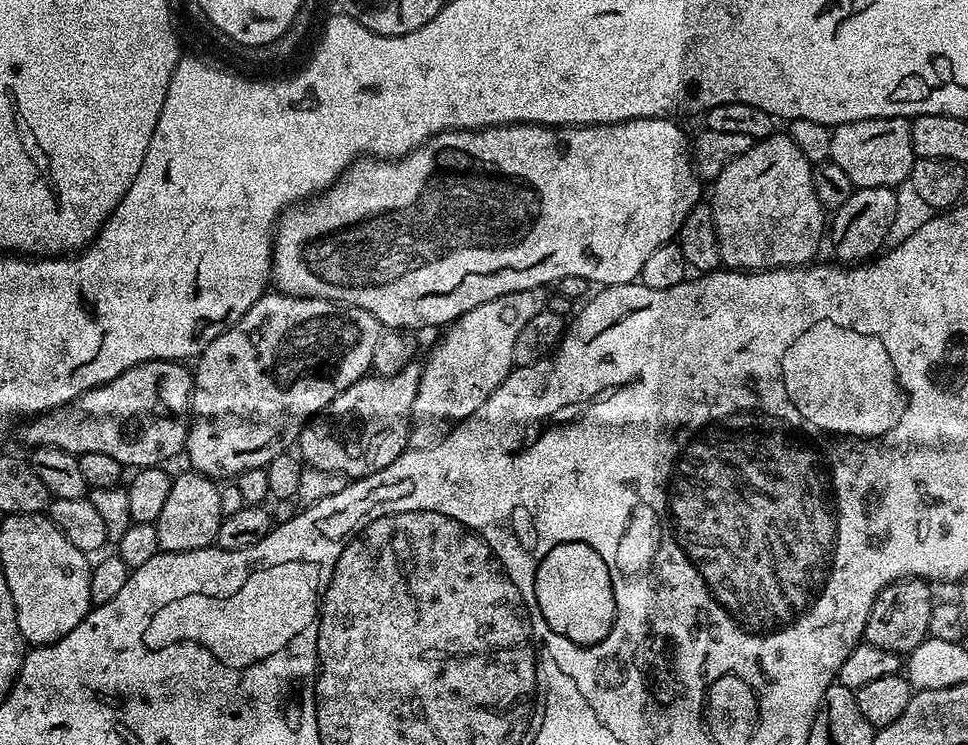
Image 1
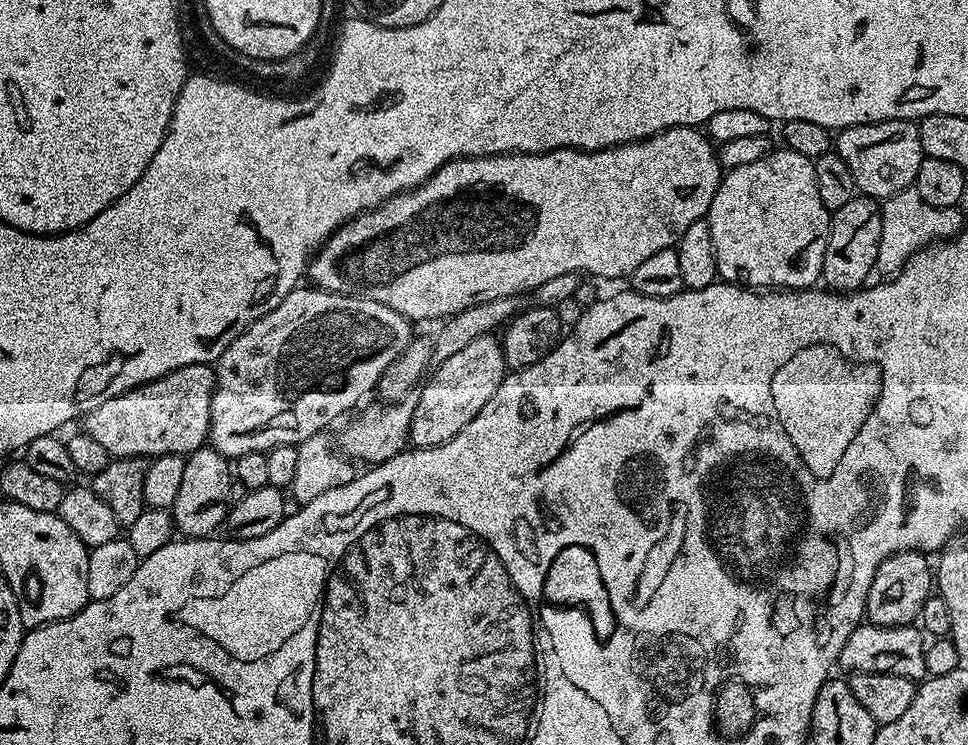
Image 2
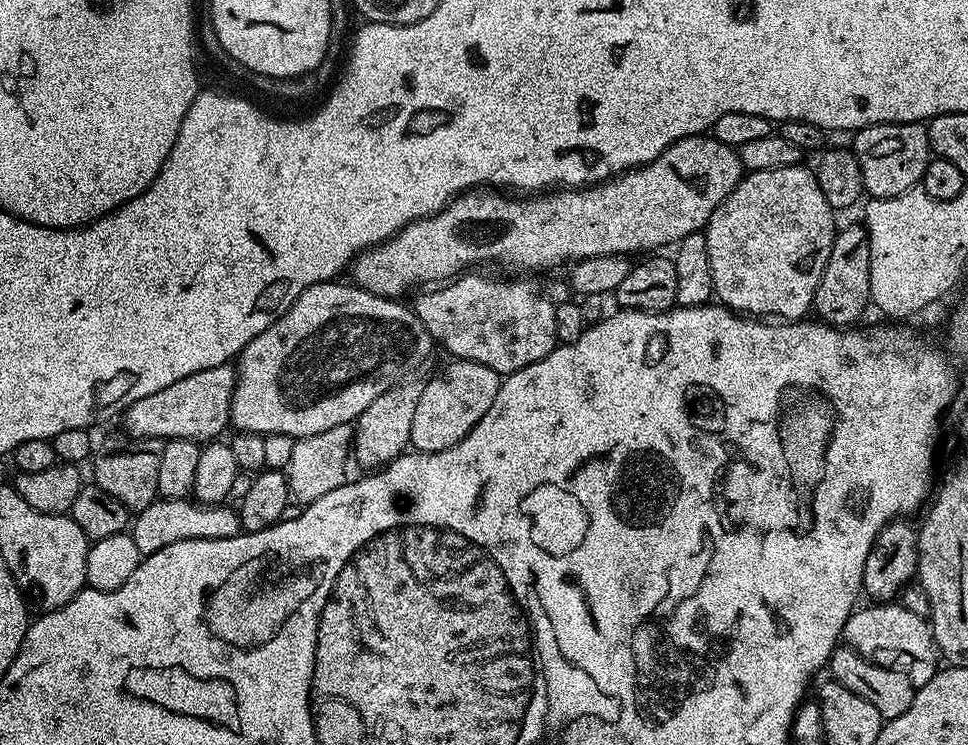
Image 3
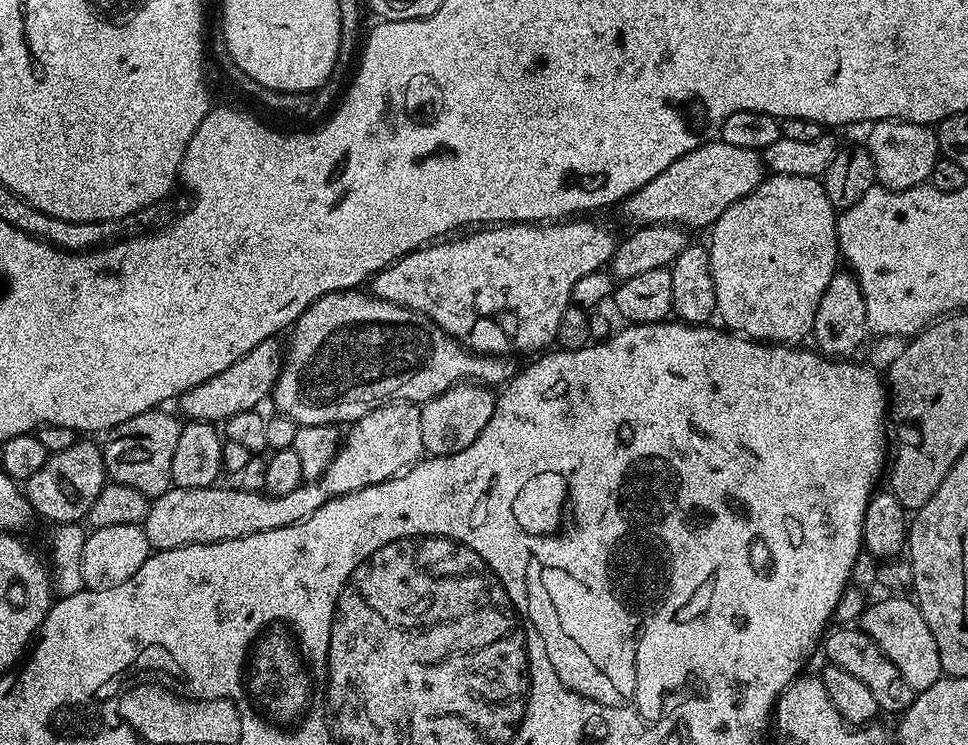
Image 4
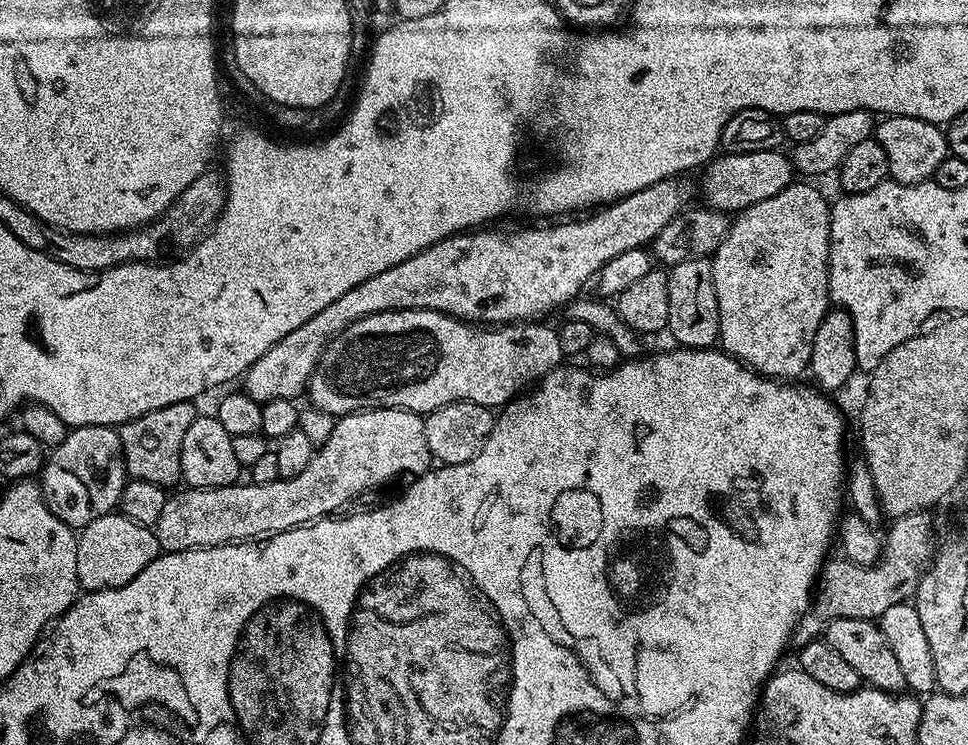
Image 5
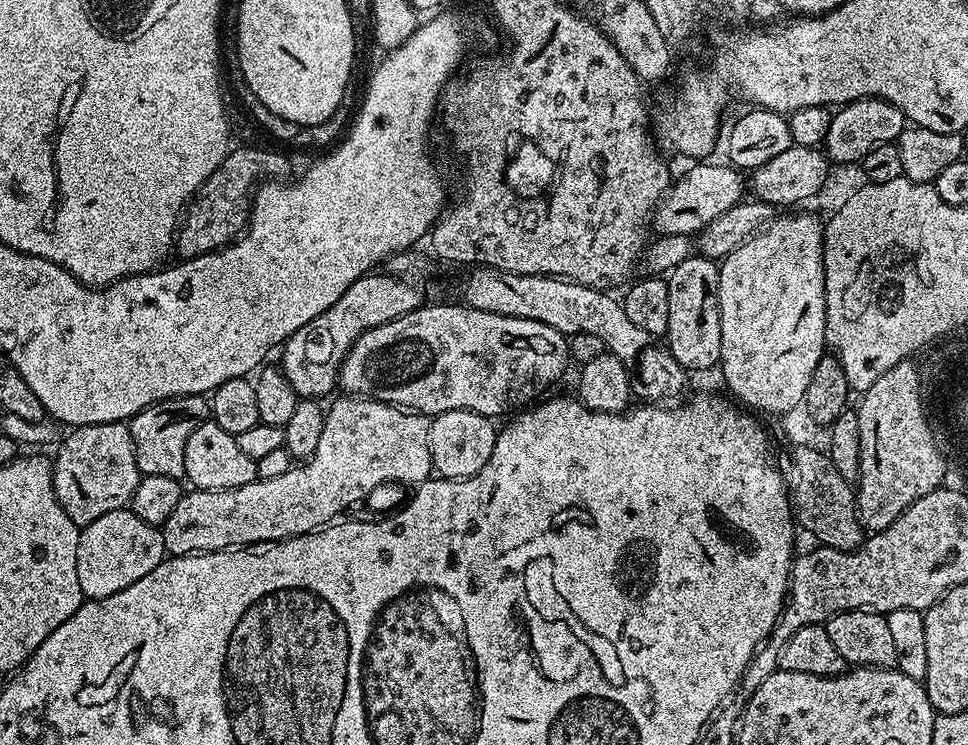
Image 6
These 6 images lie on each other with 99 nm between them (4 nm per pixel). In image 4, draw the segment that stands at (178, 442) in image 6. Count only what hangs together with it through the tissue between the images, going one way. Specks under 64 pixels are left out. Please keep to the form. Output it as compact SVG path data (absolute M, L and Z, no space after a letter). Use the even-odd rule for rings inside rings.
M168 410L143 412L108 429L102 440L102 451L111 483L132 486L149 498L166 494L174 487L170 465L174 462L174 449L178 446L182 420L179 415L171 416L164 411Z

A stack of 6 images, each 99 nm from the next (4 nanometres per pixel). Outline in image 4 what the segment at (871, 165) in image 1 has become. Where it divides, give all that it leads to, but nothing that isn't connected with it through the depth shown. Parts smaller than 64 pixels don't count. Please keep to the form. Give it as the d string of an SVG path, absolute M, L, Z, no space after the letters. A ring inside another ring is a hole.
M878 120L868 130L866 147L870 158L874 158L879 187L901 192L921 187L931 177L940 148L936 145L935 131L929 125L911 124L905 120Z

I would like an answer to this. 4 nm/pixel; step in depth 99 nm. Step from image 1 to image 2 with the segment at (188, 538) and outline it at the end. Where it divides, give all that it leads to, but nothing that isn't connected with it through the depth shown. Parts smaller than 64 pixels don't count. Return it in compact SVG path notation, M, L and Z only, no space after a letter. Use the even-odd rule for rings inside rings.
M205 446L188 453L184 465L186 471L182 474L182 487L178 489L178 498L174 498L174 506L170 510L172 522L181 537L203 540L225 527L230 507L230 486L234 479L230 460L215 448Z

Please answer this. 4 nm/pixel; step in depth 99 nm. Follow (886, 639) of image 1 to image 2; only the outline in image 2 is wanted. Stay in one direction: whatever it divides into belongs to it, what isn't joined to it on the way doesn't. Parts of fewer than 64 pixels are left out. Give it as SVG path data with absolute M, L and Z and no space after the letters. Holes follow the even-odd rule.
M899 552L891 556L874 574L874 582L870 582L870 594L866 598L866 620L869 624L877 624L883 628L897 628L903 624L911 625L919 621L920 611L926 602L926 598L934 592L934 568L930 563L929 557L923 552Z

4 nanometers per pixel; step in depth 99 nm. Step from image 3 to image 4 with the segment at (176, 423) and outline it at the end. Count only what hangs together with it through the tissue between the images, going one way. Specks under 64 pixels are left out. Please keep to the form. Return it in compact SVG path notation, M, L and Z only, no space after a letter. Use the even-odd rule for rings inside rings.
M273 338L254 346L234 366L226 366L222 374L214 374L214 378L206 378L198 386L186 390L178 397L179 411L188 420L206 420L209 422L223 422L229 420L239 412L251 412L259 409L263 400L267 401L272 394L272 388L280 373L282 363L282 344ZM280 343L280 344L279 344ZM184 412L185 413L184 413Z

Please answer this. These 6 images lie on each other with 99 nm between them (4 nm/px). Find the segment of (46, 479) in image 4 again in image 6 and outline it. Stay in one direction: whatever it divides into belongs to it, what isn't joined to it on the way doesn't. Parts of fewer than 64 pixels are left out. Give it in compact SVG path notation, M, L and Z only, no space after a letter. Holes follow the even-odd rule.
M127 423L81 424L69 432L55 449L54 494L70 519L77 526L85 526L102 514L123 509L131 501L141 475Z

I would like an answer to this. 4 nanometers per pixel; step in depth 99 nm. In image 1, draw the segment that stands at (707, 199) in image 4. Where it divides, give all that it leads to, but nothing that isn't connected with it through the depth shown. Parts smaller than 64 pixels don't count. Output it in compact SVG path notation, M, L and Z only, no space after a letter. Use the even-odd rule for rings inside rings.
M655 116L654 118L638 118L627 120L617 124L579 124L577 128L547 128L545 124L499 124L496 128L467 128L457 132L440 132L431 136L425 144L419 144L413 152L407 152L395 160L381 160L379 158L360 158L346 171L339 180L321 192L301 203L294 204L284 209L280 219L276 222L274 243L272 245L272 275L271 283L275 291L282 292L286 296L305 296L306 298L318 298L319 300L334 300L337 304L349 304L352 308L361 308L370 314L374 314L377 322L388 330L417 330L416 328L432 328L435 324L451 325L466 310L474 310L474 306L482 306L482 302L490 302L494 298L502 298L502 294L514 294L514 290L530 290L531 288L543 288L555 285L562 278L570 274L578 274L578 278L586 278L593 285L607 286L609 284L630 284L639 281L642 265L658 246L666 246L673 243L679 237L682 222L686 222L686 214L694 210L694 206L701 203L700 187L702 181L694 167L694 156L690 151L690 140L684 137L684 132L679 128L677 121L672 118Z

